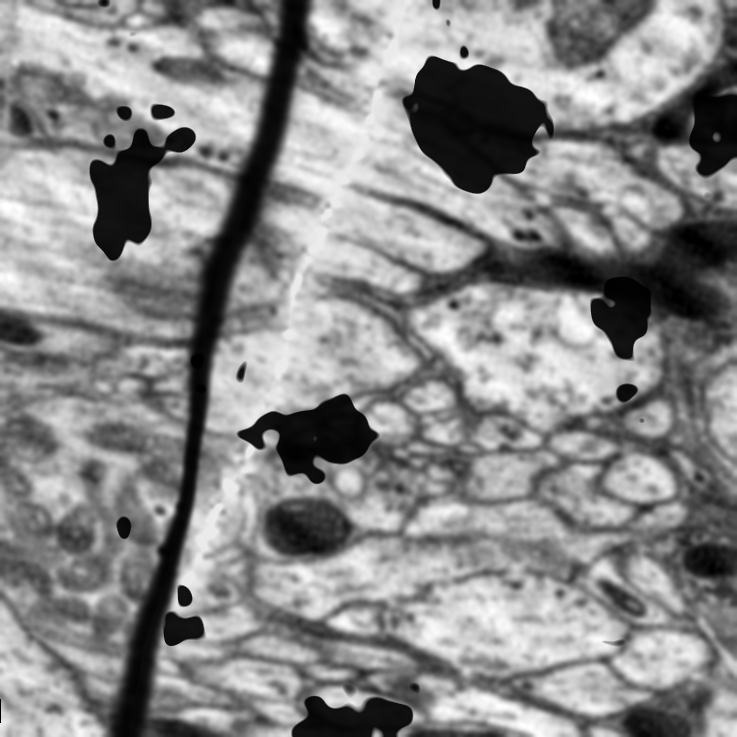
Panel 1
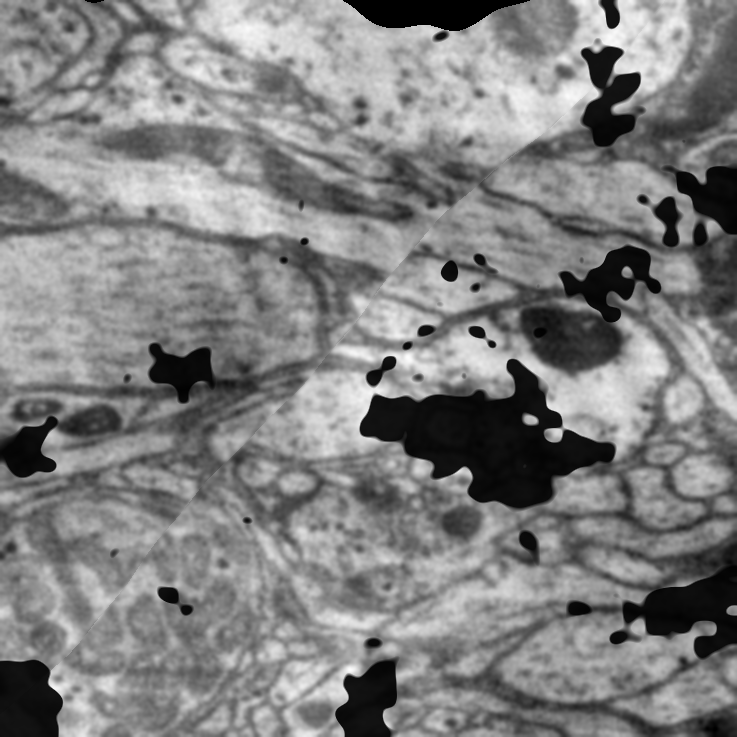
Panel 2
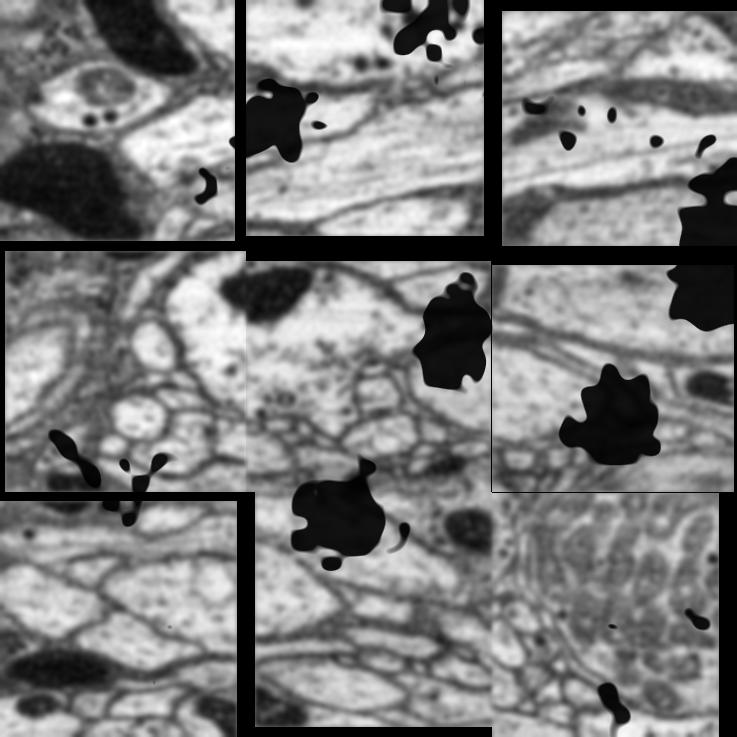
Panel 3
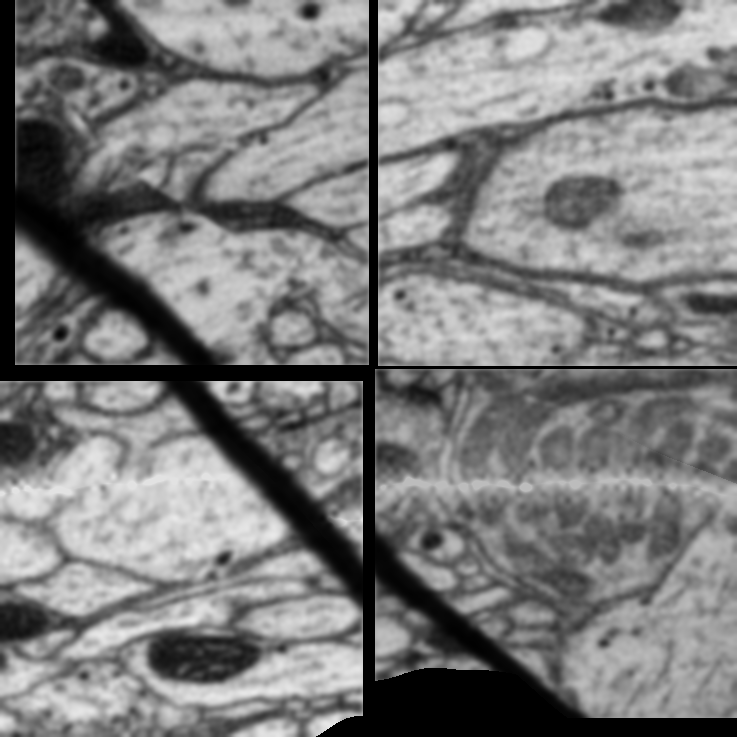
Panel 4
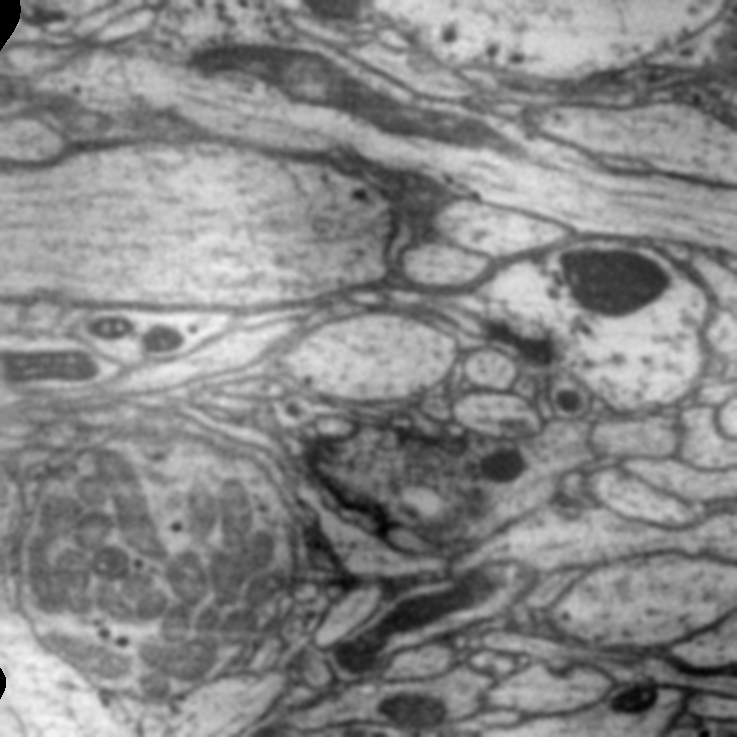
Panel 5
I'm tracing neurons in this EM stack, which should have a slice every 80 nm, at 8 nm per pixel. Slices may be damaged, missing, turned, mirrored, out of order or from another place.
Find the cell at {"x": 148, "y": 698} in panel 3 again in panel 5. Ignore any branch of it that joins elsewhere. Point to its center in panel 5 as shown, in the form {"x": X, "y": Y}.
{"x": 714, "y": 706}

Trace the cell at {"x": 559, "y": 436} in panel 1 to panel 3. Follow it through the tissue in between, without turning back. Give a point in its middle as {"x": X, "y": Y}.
{"x": 175, "y": 399}

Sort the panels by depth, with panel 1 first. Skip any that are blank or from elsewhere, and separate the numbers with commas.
1, 4, 3, 2, 5

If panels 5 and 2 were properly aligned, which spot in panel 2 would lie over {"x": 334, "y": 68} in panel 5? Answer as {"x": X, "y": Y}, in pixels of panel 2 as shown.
{"x": 274, "y": 150}

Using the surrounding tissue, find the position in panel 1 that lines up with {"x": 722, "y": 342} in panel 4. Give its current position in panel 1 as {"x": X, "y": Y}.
{"x": 69, "y": 385}

